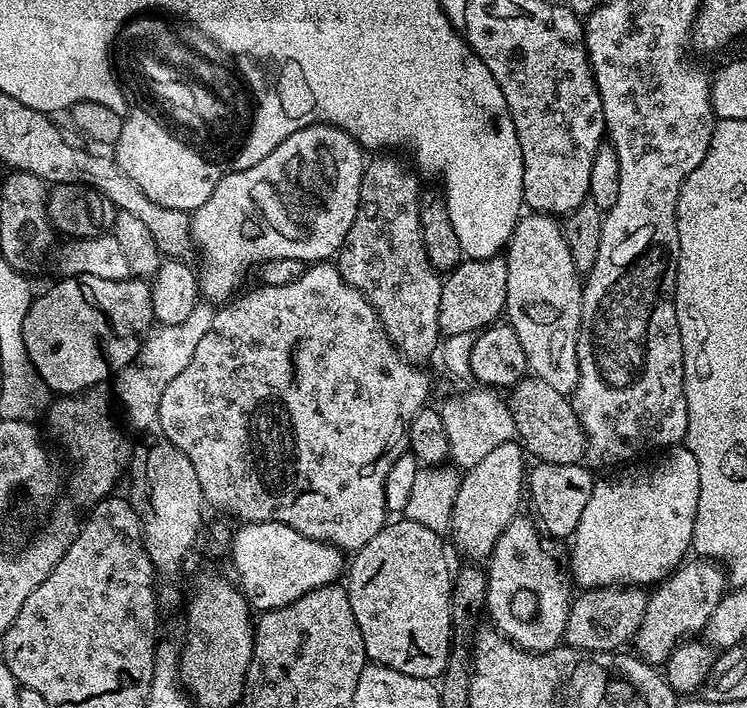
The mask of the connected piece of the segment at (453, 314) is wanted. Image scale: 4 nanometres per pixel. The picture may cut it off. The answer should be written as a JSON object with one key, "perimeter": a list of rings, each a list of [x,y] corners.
{"perimeter":[[[497,254],[485,260],[465,259],[451,273],[450,279],[456,284],[442,283],[442,302],[438,302],[438,326],[445,337],[479,333],[504,316],[504,307],[506,306],[506,262],[503,255]]]}

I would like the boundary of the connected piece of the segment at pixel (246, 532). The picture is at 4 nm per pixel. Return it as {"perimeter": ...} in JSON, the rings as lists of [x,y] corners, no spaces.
{"perimeter":[[[244,522],[239,527],[230,536],[235,579],[257,613],[290,606],[290,602],[302,598],[302,594],[310,594],[310,590],[337,583],[345,571],[346,556],[341,549],[323,540],[306,538],[282,522]]]}

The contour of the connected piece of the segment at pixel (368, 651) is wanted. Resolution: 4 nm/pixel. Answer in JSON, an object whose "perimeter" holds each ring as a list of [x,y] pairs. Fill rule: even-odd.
{"perimeter":[[[396,518],[391,522],[385,523],[384,528],[378,530],[378,534],[374,534],[374,538],[370,538],[370,542],[366,542],[366,546],[362,546],[351,557],[350,563],[346,568],[346,587],[350,598],[350,610],[354,610],[354,622],[358,622],[358,630],[362,630],[364,654],[371,663],[381,664],[390,670],[398,670],[398,674],[410,674],[410,678],[435,681],[444,675],[448,665],[448,655],[452,653],[453,646],[452,581],[454,579],[454,568],[448,565],[448,552],[444,549],[444,540],[445,537],[441,533],[434,530],[426,530],[426,526],[418,526],[418,522]]]}

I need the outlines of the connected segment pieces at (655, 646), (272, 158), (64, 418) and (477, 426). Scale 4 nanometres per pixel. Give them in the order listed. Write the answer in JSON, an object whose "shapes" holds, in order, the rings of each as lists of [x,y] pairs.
{"shapes":[[[[692,558],[681,564],[651,589],[646,614],[642,614],[642,626],[636,631],[635,655],[647,664],[663,665],[677,644],[703,633],[706,622],[710,622],[710,614],[718,610],[718,602],[722,602],[728,587],[725,569],[715,560]]],[[[308,124],[302,130],[290,134],[290,138],[286,138],[286,142],[282,142],[274,150],[270,150],[270,154],[266,154],[266,158],[262,158],[262,162],[258,162],[258,166],[236,168],[231,170],[232,172],[225,171],[220,177],[218,186],[214,186],[214,194],[210,194],[210,198],[206,198],[206,202],[202,202],[202,206],[198,206],[198,210],[191,213],[190,216],[190,235],[195,251],[198,253],[198,260],[200,256],[198,275],[201,297],[213,305],[223,305],[237,295],[238,289],[236,287],[243,282],[244,275],[252,267],[253,271],[257,266],[265,264],[267,260],[298,258],[305,262],[324,262],[335,257],[340,247],[343,246],[343,239],[346,238],[347,231],[350,230],[354,216],[358,213],[359,188],[366,165],[366,157],[364,158],[363,155],[365,156],[365,153],[356,143],[356,139],[350,134],[346,134],[342,129],[335,128],[332,124]]],[[[85,390],[79,394],[64,394],[51,401],[46,413],[48,428],[52,431],[52,436],[58,443],[64,444],[70,459],[76,463],[77,472],[72,476],[72,500],[76,504],[91,506],[100,500],[105,500],[107,496],[113,495],[117,491],[116,483],[120,480],[120,475],[125,475],[132,459],[133,441],[128,441],[124,437],[124,432],[116,428],[112,421],[112,408],[108,405],[108,396],[104,390]]],[[[475,386],[469,392],[448,400],[439,405],[438,411],[442,414],[442,423],[446,425],[448,438],[448,454],[451,463],[457,469],[467,470],[478,466],[490,450],[502,446],[504,442],[516,440],[516,427],[512,411],[508,408],[507,399],[499,391],[488,386]]]]}

